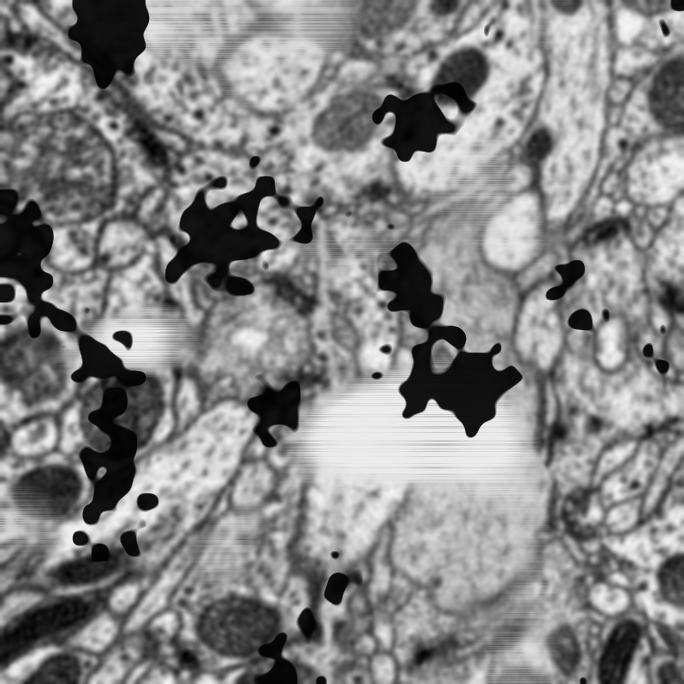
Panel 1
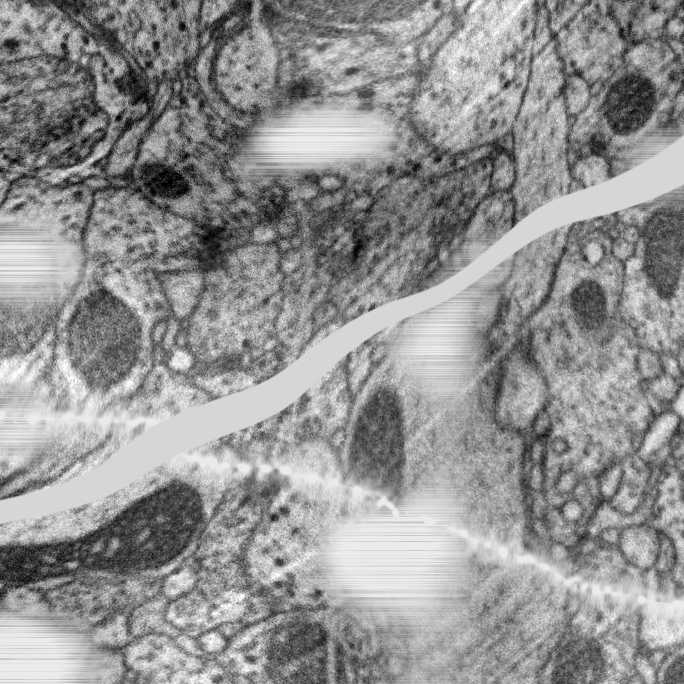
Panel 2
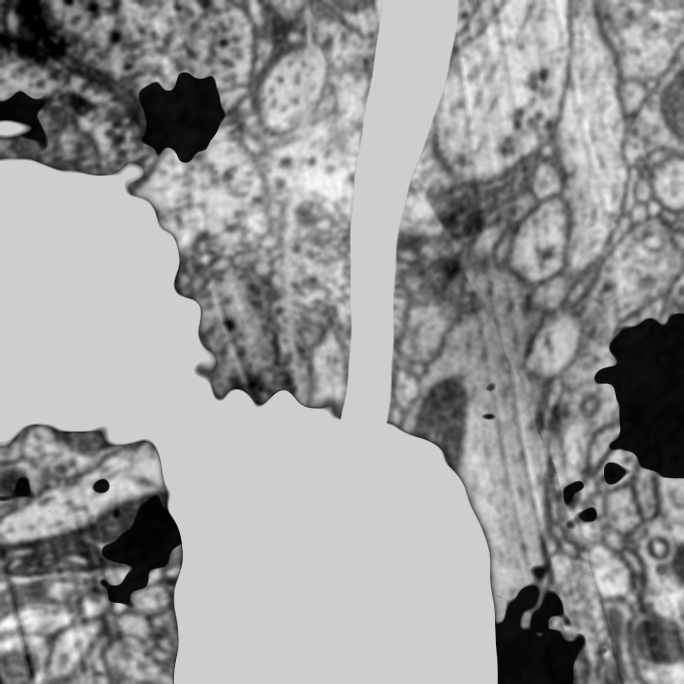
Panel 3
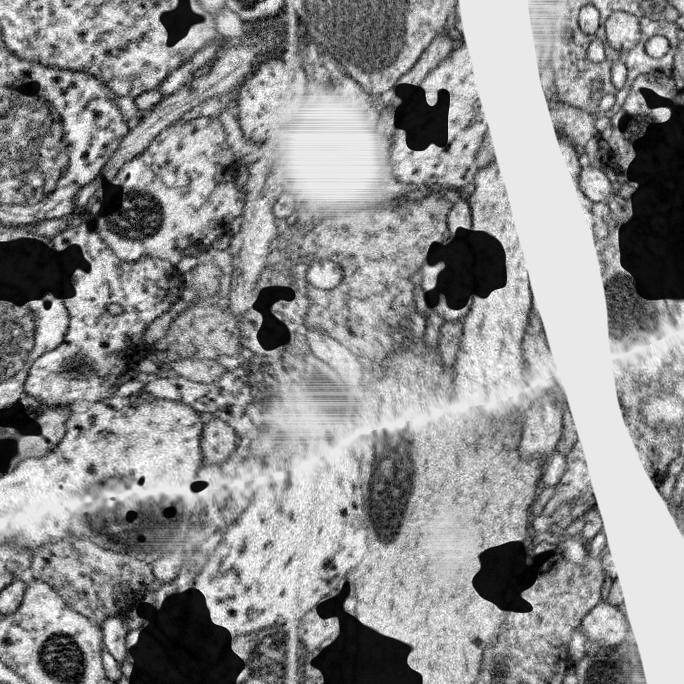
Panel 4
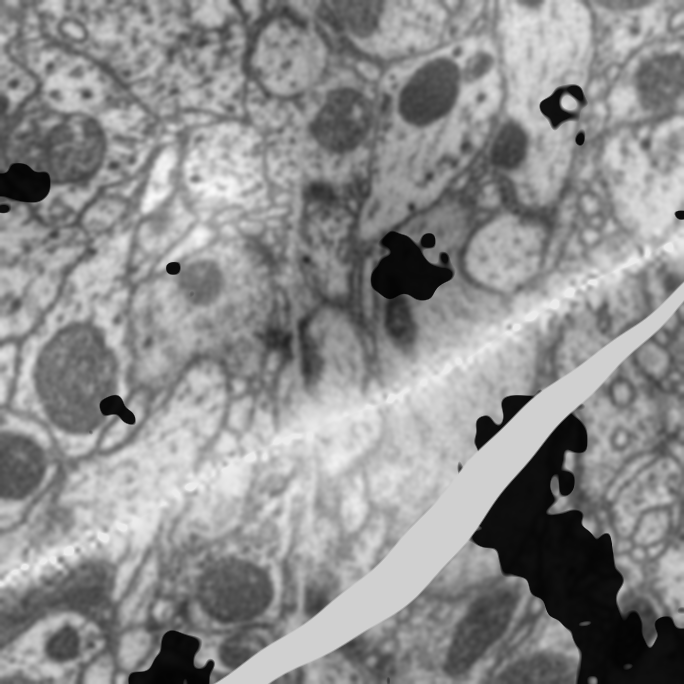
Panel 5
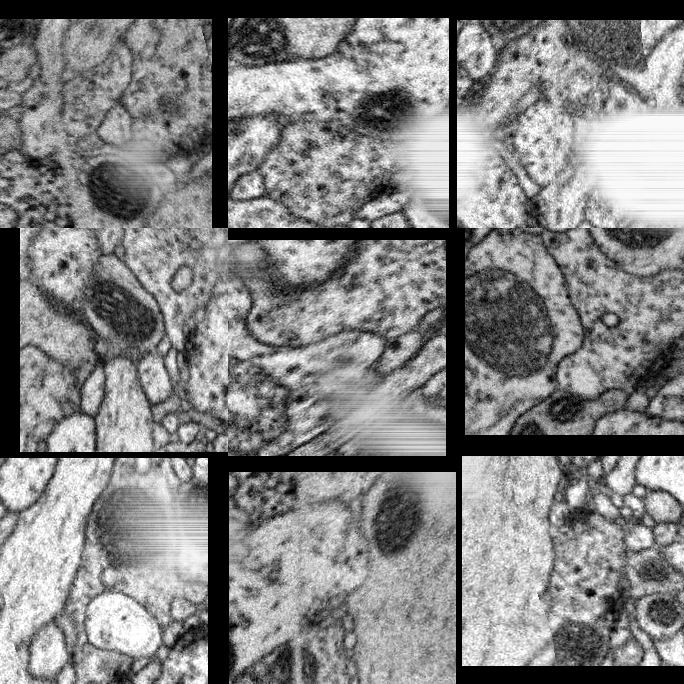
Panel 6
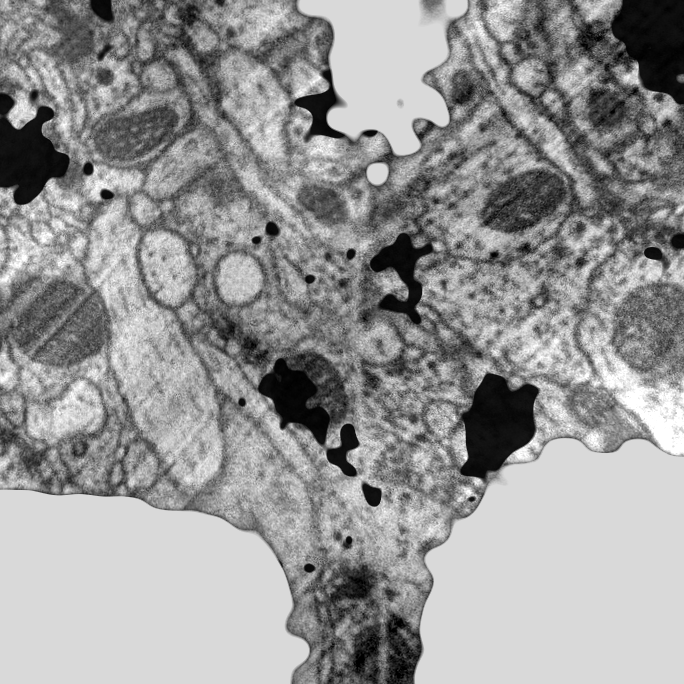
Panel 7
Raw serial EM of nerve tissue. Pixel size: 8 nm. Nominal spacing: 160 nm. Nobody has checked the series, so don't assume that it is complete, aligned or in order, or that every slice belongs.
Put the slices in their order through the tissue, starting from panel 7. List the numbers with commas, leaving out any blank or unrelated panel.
7, 6, 4, 2, 3, 1, 5

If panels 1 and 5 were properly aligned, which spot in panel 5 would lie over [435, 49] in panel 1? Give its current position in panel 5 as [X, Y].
[411, 62]

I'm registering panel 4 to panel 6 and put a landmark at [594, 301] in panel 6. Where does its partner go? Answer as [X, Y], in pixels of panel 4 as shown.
[86, 295]

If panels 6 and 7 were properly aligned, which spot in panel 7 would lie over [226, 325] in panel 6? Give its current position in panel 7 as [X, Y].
[17, 120]

